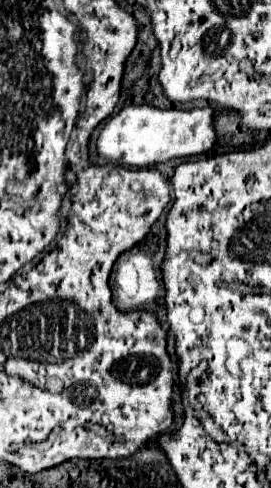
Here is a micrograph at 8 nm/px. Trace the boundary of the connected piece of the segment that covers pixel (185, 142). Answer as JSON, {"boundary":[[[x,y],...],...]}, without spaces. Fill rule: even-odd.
{"boundary":[[[125,106],[117,116],[113,116],[101,130],[95,146],[99,158],[129,166],[129,168],[147,168],[159,162],[173,158],[195,156],[211,150],[215,144],[213,128],[213,110],[195,108],[195,110],[161,110],[155,106]]]}

